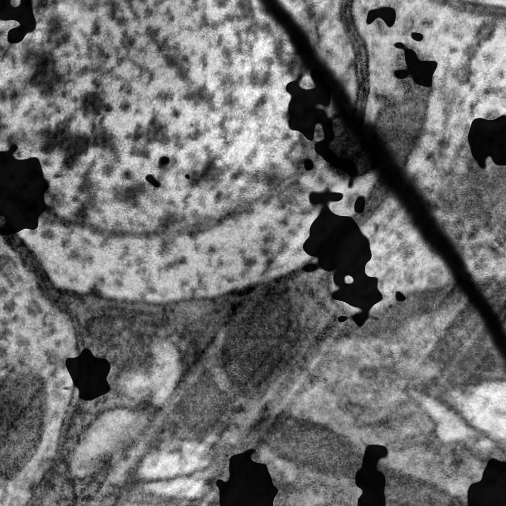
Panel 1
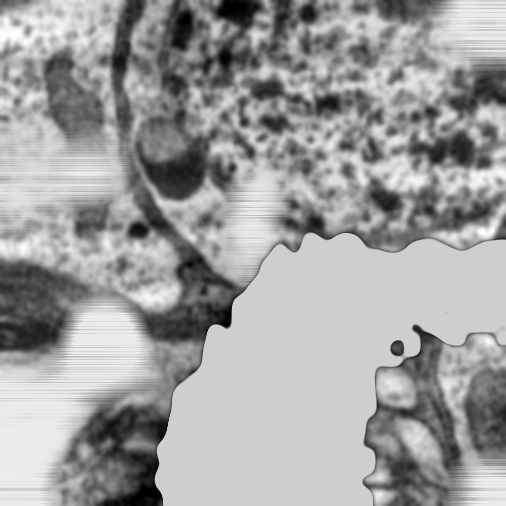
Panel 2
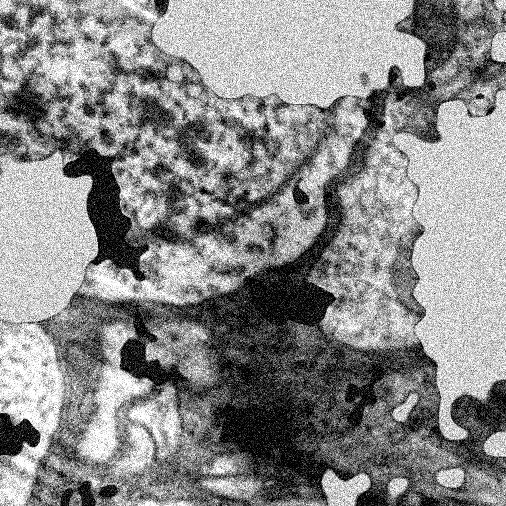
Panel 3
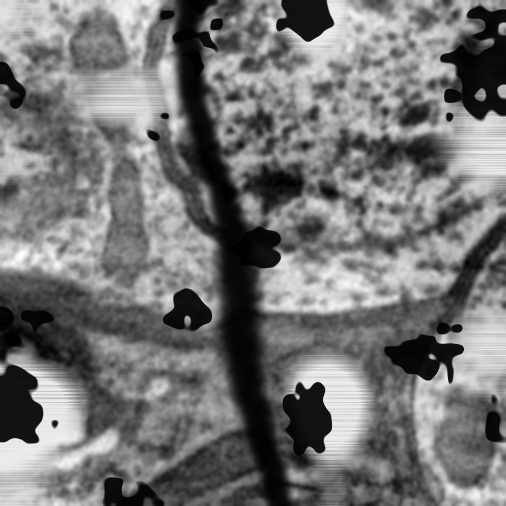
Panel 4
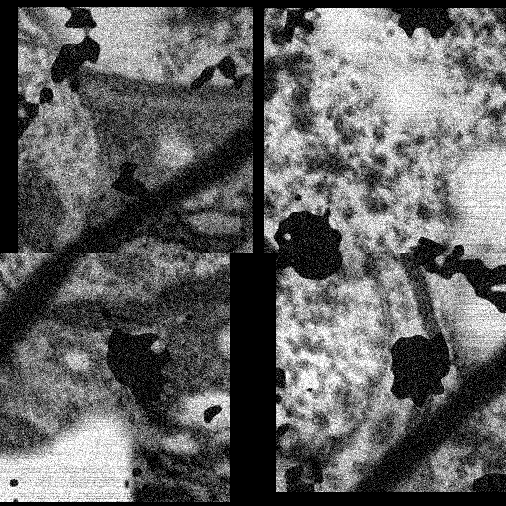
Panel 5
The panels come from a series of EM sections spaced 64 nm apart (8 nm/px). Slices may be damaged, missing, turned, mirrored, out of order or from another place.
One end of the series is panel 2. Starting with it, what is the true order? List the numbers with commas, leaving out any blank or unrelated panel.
2, 1, 4, 5, 3

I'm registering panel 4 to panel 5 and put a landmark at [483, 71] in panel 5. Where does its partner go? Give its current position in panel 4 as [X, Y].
[268, 55]

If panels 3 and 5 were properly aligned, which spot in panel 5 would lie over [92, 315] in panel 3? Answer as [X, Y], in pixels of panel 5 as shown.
[132, 94]

